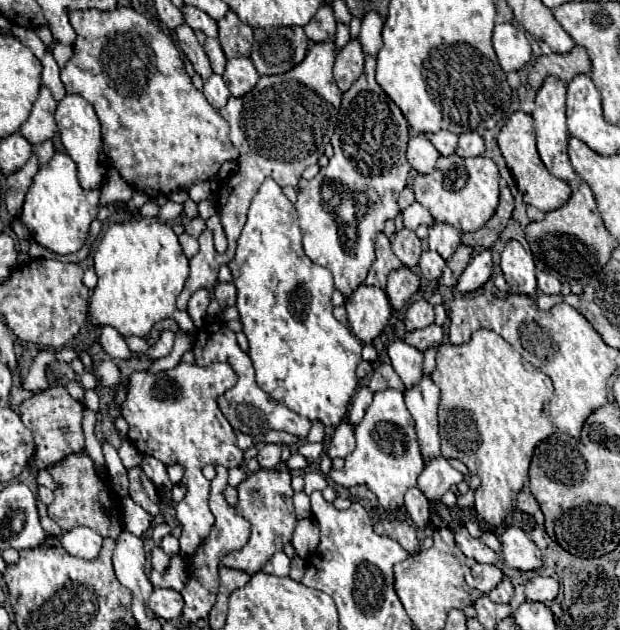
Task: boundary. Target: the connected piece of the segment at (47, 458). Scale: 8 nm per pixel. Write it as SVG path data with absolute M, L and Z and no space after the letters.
M63 385L49 387L47 391L37 393L31 399L23 401L19 405L19 415L21 415L21 421L31 429L31 433L35 437L35 459L29 467L33 475L37 475L39 471L43 471L47 467L61 463L69 455L83 453L83 445L85 445L85 437L83 437L83 429L81 429L83 403L75 401Z

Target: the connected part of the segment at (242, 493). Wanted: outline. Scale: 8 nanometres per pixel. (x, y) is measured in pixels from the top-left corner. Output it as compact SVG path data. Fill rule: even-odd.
M259 469L251 473L239 487L239 503L235 505L237 513L243 515L251 523L251 537L241 551L233 551L223 557L223 565L231 569L245 571L249 575L257 573L277 551L281 551L287 543L291 543L291 535L297 525L295 509L293 509L293 489L289 471L275 469Z

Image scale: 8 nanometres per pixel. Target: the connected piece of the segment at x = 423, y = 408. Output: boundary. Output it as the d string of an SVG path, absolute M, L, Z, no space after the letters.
M429 375L421 379L419 385L405 391L405 403L409 413L415 419L415 429L421 445L423 457L439 457L439 423L437 423L437 405L439 405L439 387Z

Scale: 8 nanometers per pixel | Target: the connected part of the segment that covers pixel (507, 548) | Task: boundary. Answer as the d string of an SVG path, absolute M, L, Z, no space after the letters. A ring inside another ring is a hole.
M509 527L501 535L501 543L503 543L501 557L507 567L519 569L519 571L533 571L541 567L539 549L523 529Z

